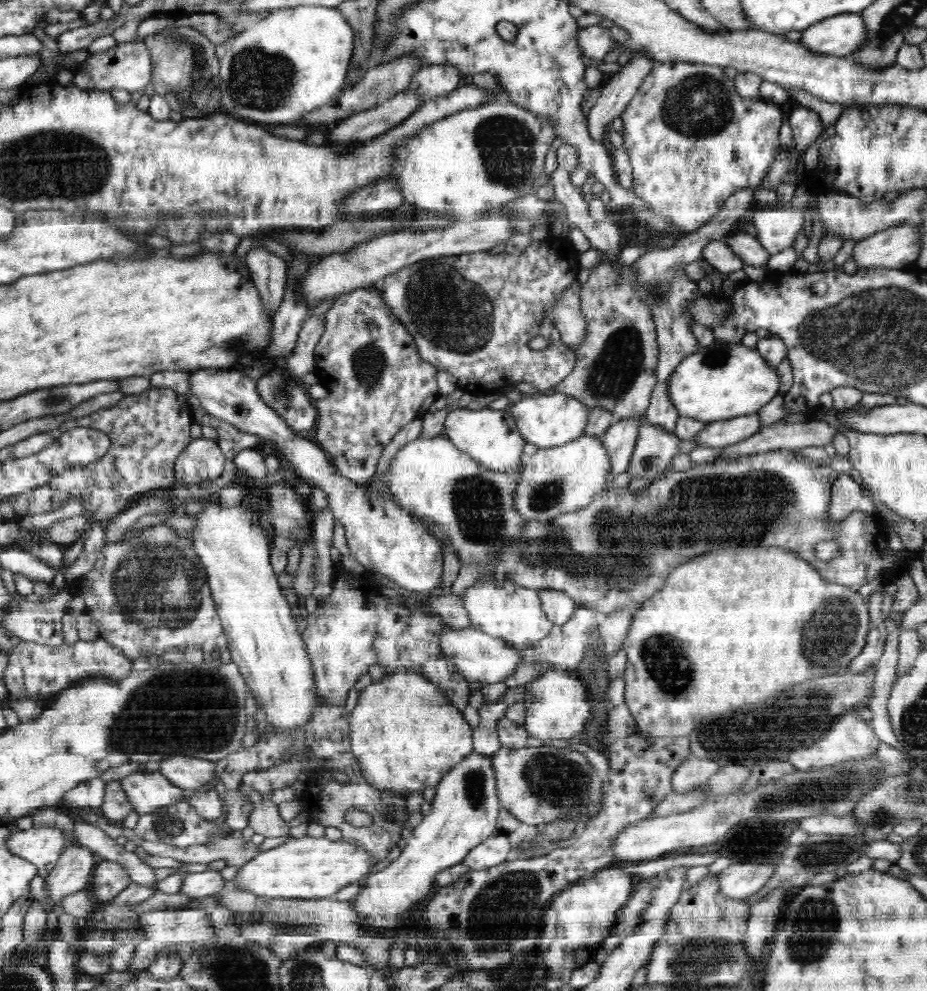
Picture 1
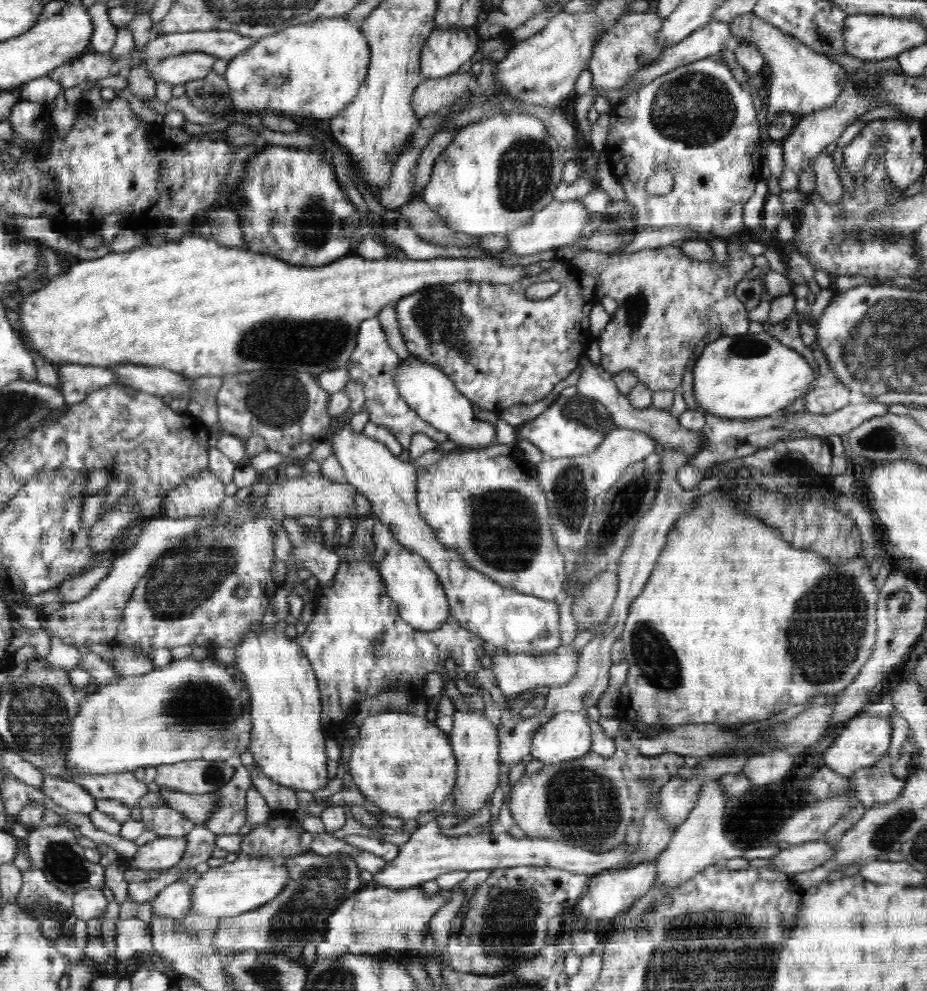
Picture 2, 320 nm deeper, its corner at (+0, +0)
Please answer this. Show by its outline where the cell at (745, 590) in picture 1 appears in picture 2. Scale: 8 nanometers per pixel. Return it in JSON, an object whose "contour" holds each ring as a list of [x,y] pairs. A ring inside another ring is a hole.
{"contour":[[[792,461],[782,466],[776,474],[757,475],[754,473],[746,477],[739,475],[731,477],[731,474],[727,474],[725,475],[727,481],[724,484],[699,496],[695,500],[694,506],[682,513],[670,527],[666,545],[664,545],[658,562],[654,566],[654,571],[648,578],[640,596],[633,600],[626,624],[624,624],[624,630],[622,630],[621,637],[624,643],[625,660],[629,664],[629,673],[624,688],[622,688],[622,696],[617,702],[618,713],[627,714],[632,719],[640,720],[648,726],[659,724],[668,729],[686,724],[718,724],[723,728],[732,728],[732,726],[741,726],[742,722],[748,724],[756,720],[764,720],[764,718],[769,719],[772,714],[782,712],[789,706],[807,703],[819,695],[839,696],[850,684],[854,683],[861,668],[872,656],[877,639],[879,590],[876,586],[876,580],[872,576],[871,566],[866,563],[866,556],[861,552],[858,556],[854,556],[854,560],[848,560],[846,564],[834,566],[816,552],[794,548],[786,540],[782,540],[782,534],[776,528],[766,526],[762,520],[748,516],[748,511],[744,512],[744,509],[738,505],[733,492],[734,486],[738,482],[753,480],[763,490],[781,492],[793,502],[802,500],[806,492],[817,492],[819,500],[825,506],[835,507],[836,494],[834,494],[834,489],[830,488],[830,484],[821,475],[812,474],[808,468],[809,465],[805,462],[797,464]]]}

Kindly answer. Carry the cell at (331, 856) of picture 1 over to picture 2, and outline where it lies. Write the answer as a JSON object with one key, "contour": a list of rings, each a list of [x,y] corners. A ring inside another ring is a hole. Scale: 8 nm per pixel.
{"contour":[[[238,856],[232,863],[219,867],[210,867],[207,872],[199,875],[193,884],[190,898],[191,909],[200,916],[210,918],[226,918],[238,916],[243,912],[261,907],[270,902],[287,885],[290,878],[286,862],[280,866],[274,859],[258,859],[248,856]]]}

